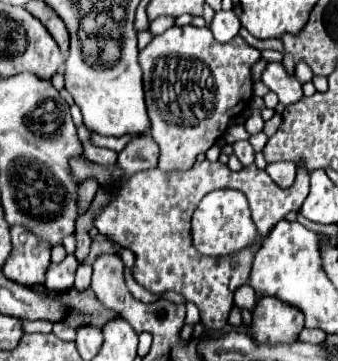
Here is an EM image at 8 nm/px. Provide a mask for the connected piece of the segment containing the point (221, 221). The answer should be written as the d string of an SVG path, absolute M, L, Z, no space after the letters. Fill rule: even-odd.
M218 189L214 193L208 193L196 207L192 215L192 237L194 247L208 257L222 257L232 255L250 245L256 237L254 223L250 219L250 211L246 205L244 193L232 191L232 189Z

